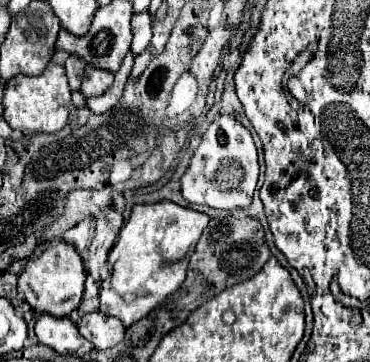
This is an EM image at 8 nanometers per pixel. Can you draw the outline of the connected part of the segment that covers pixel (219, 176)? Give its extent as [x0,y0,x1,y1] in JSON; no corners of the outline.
[181,116,259,210]

